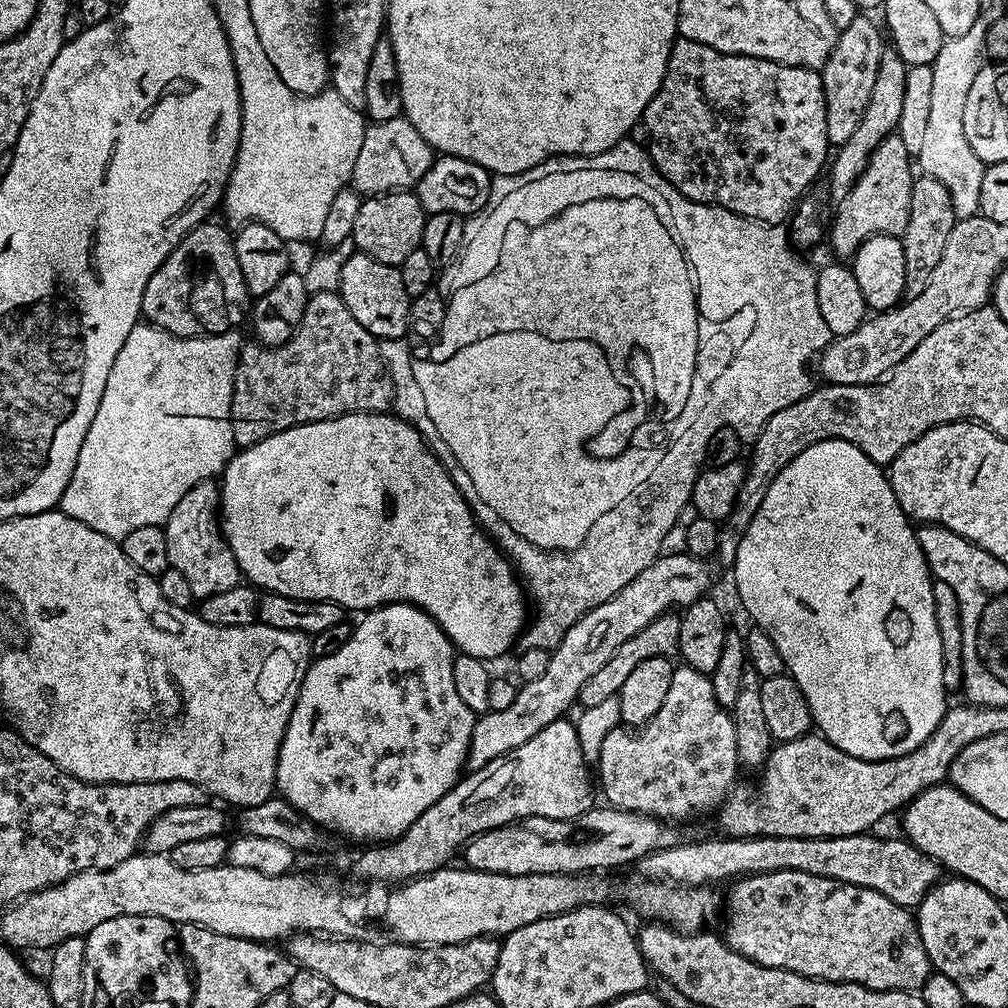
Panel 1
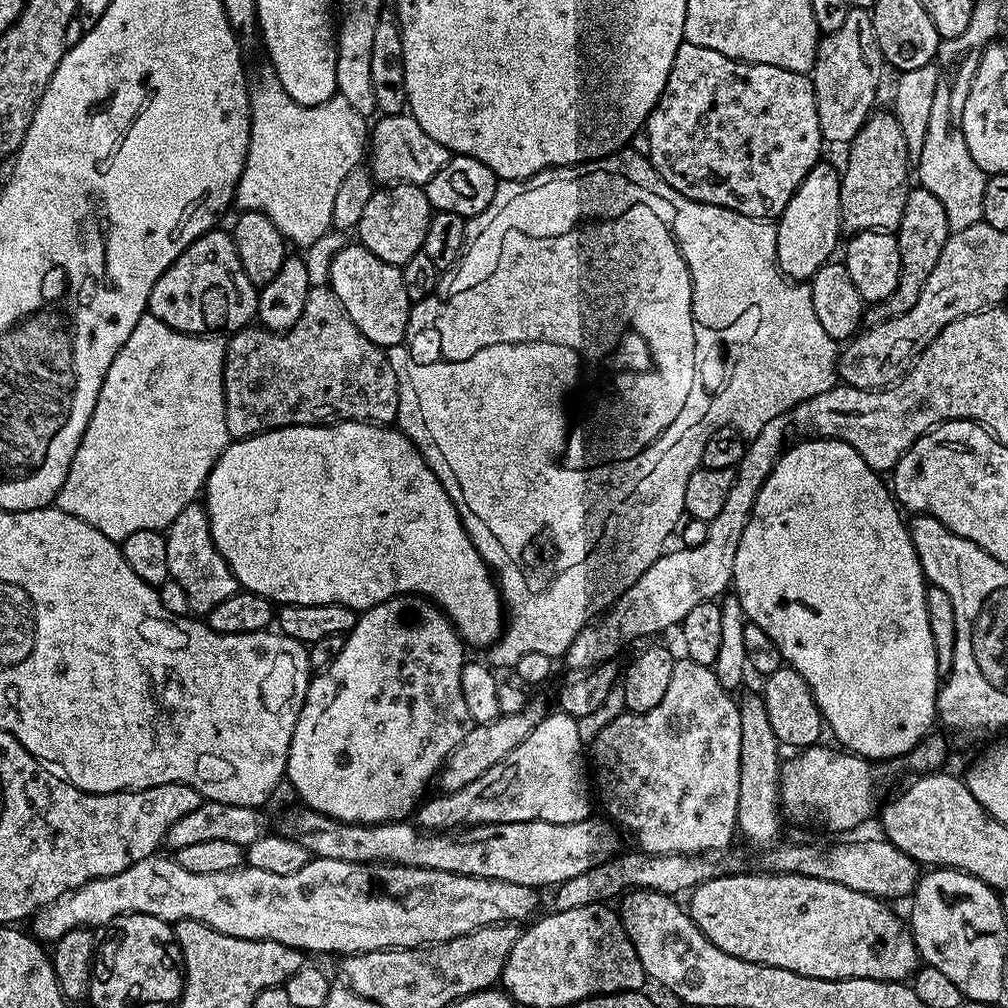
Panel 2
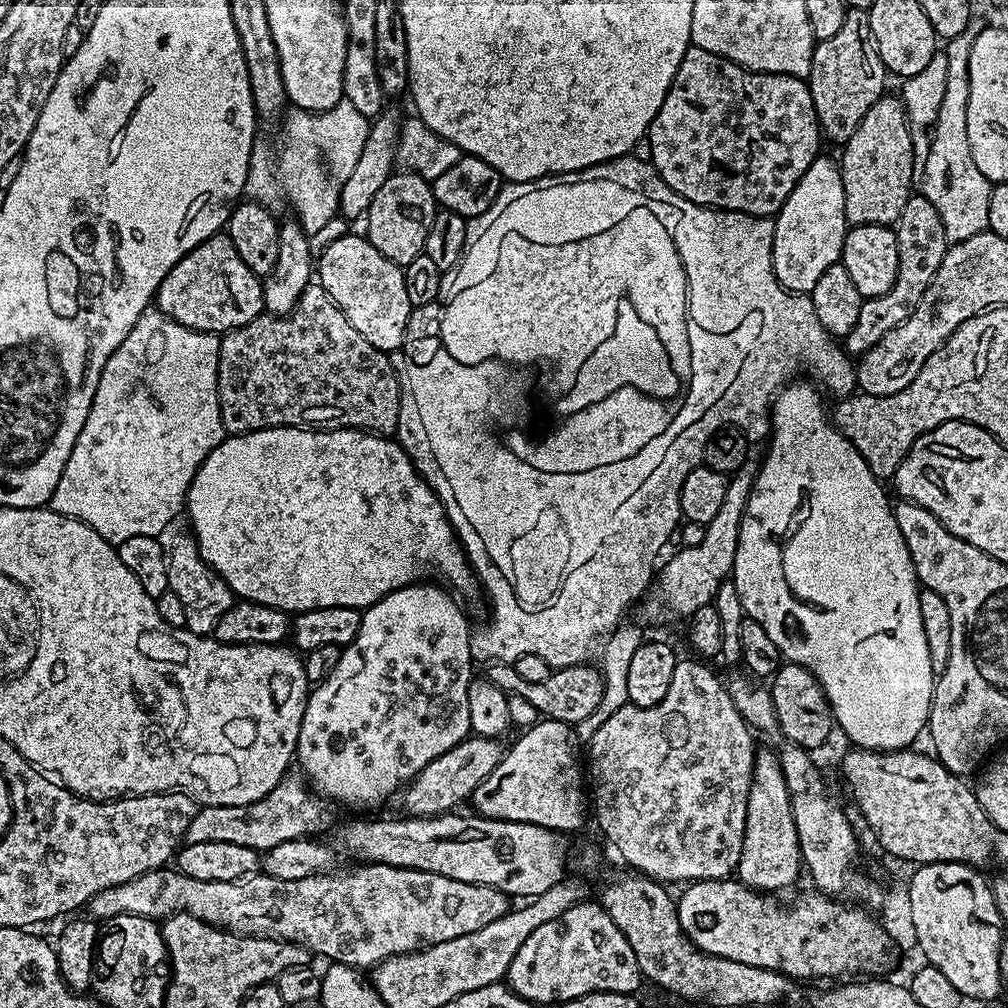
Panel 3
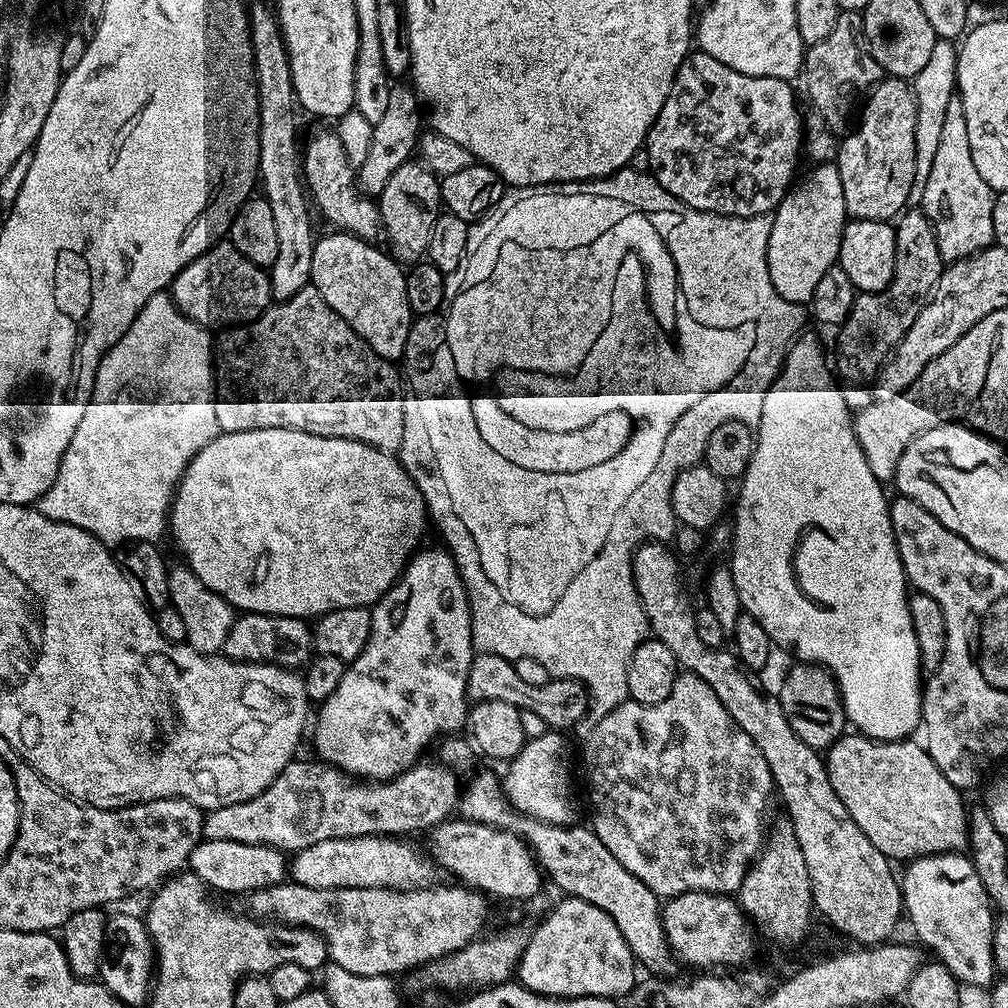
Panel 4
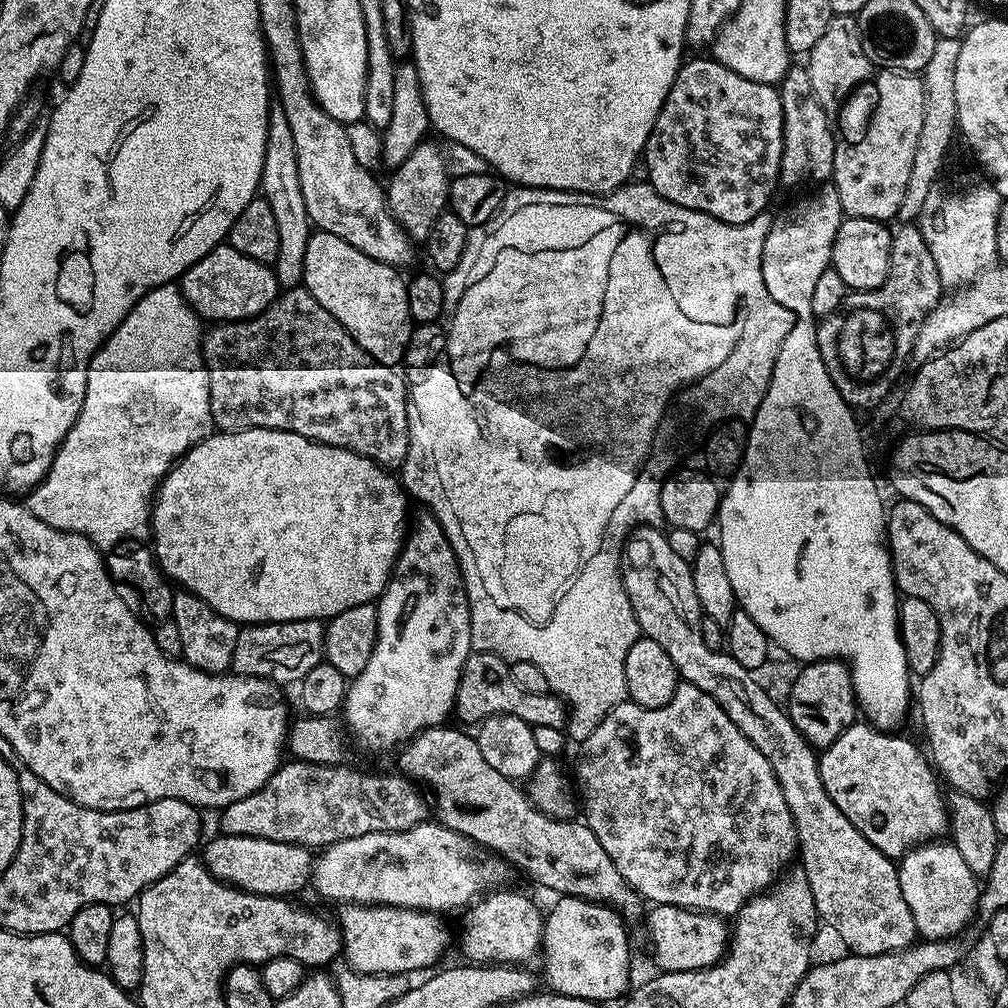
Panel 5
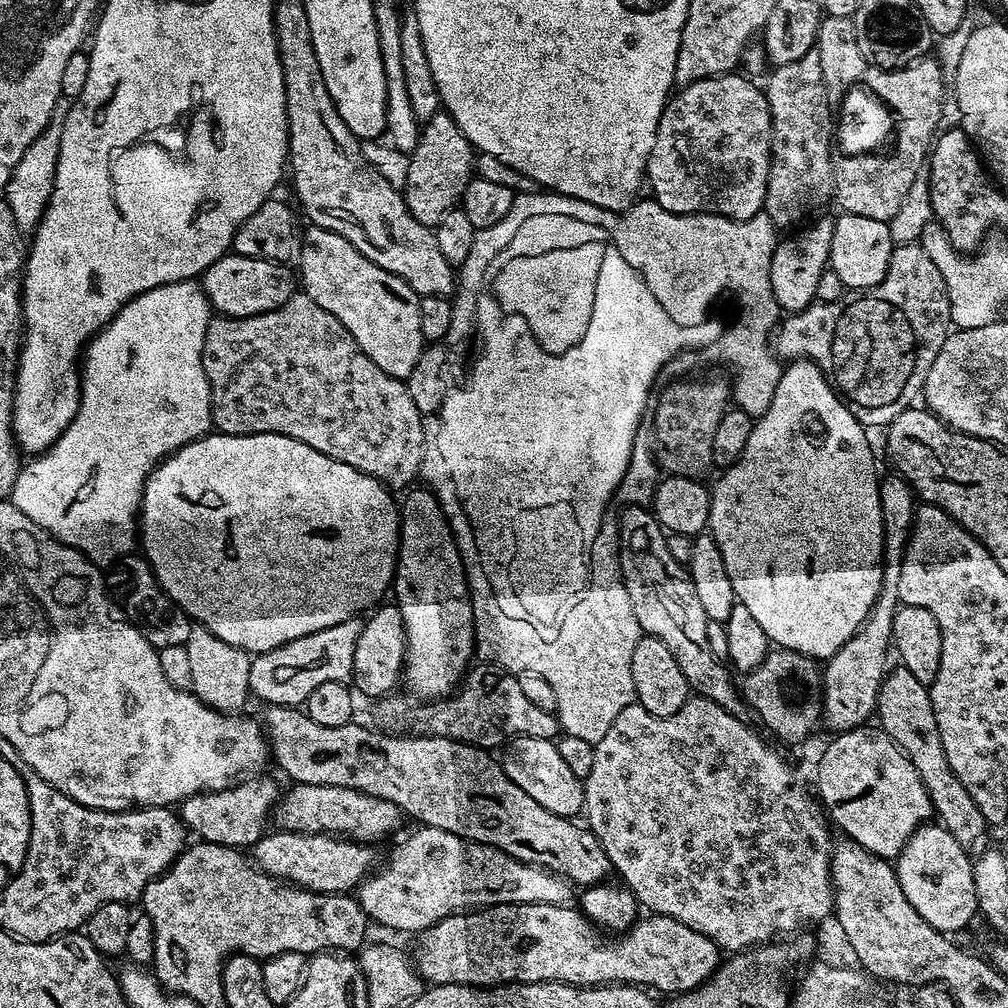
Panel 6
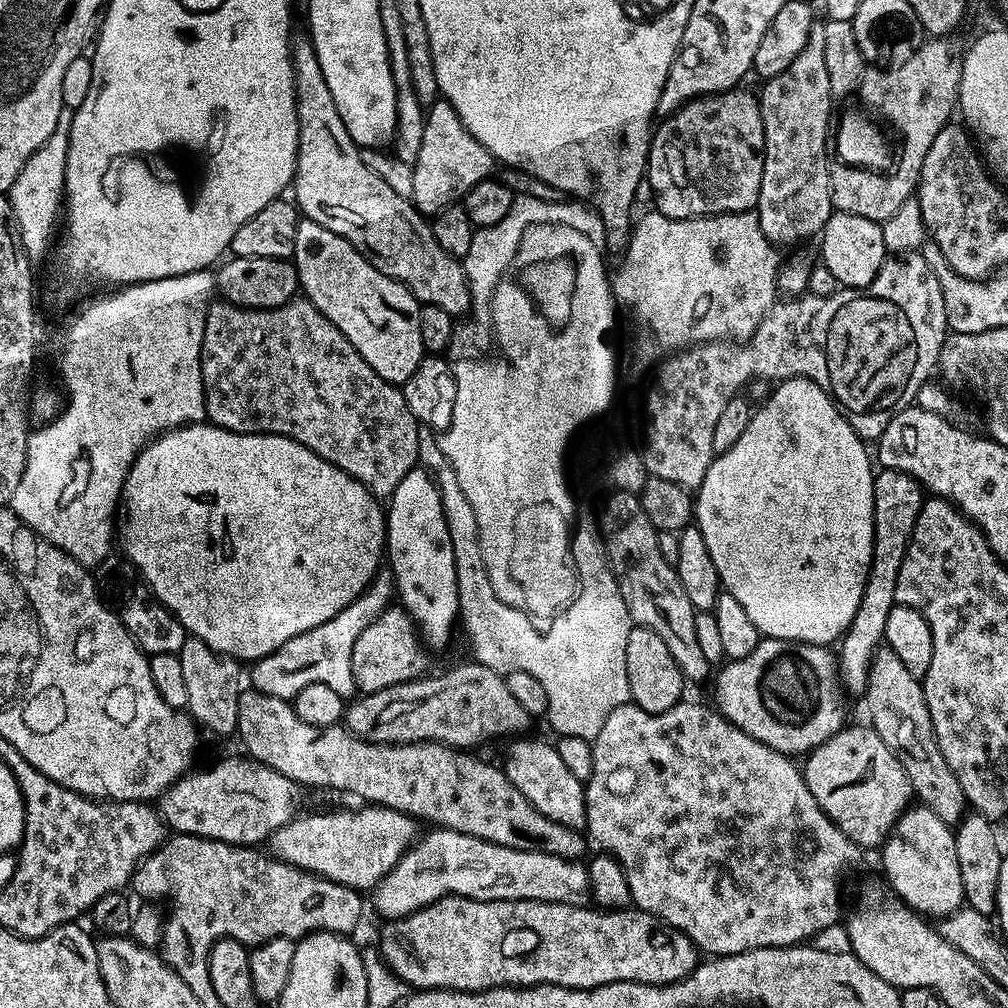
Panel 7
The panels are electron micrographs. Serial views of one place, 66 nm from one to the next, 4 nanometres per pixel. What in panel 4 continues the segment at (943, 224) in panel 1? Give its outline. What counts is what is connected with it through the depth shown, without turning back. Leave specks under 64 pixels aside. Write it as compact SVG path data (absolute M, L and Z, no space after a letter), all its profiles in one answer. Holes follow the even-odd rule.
M916 206L909 207L907 210L900 213L898 219L894 224L896 230L896 241L894 242L894 274L892 275L892 281L885 286L881 292L860 292L857 295L854 306L850 310L850 314L844 320L844 323L839 325L838 331L840 332L836 336L836 364L834 360L834 368L844 382L872 382L875 381L879 371L884 366L885 360L896 351L897 344L900 343L901 338L906 334L906 330L910 330L910 326L914 326L914 318L918 318L920 309L924 307L924 301L928 299L932 294L933 288L935 288L940 273L944 271L946 267L946 261L940 256L940 251L938 250L938 242L934 238L934 230L932 229L932 223L926 218L926 214Z

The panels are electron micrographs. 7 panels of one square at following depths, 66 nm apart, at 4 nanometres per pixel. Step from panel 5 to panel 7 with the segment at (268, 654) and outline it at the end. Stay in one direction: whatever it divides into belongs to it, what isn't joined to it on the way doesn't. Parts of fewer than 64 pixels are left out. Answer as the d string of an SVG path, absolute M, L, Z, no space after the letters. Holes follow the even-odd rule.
M381 570L376 573L371 584L369 584L368 591L363 592L354 603L342 609L337 616L322 622L322 626L314 626L310 631L290 638L281 648L274 650L269 656L263 656L262 659L255 661L251 665L251 687L262 694L270 694L274 698L282 698L286 701L291 701L292 697L298 694L298 690L302 690L302 686L310 686L311 684L330 686L330 690L334 690L339 696L345 698L355 697L358 689L352 673L354 642L358 642L358 634L362 634L362 630L366 630L366 626L370 626L370 622L378 619L390 607L393 600L394 581L392 573L388 570Z

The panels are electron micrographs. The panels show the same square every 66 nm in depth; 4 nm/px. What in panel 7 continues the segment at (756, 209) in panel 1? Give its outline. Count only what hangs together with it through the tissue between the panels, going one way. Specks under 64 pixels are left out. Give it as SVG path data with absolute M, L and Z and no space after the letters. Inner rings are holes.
M740 91L700 96L655 125L648 146L646 169L655 211L671 220L695 220L697 216L722 216L755 209L758 190L762 186L764 127L759 99L753 93L751 96L748 92Z

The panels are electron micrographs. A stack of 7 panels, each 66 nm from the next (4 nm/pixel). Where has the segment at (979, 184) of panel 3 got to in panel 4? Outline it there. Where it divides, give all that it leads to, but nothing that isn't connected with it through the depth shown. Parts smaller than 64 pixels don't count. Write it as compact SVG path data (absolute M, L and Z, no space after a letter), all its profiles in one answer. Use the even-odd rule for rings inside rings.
M959 95L952 96L950 106L946 109L946 123L942 126L942 138L938 141L938 151L926 181L925 193L919 204L926 218L932 223L934 238L938 242L938 250L943 260L946 262L961 260L964 256L981 252L993 243L995 201L992 188L986 186L986 181L978 175L978 169L974 167L974 158L970 158L970 134L966 130L966 110L962 110Z

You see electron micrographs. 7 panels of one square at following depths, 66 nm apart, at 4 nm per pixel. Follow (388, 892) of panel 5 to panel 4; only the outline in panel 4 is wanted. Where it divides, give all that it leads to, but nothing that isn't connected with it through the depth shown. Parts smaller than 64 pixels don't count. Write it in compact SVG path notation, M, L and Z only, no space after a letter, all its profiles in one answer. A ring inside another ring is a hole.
M359 836L338 838L306 846L290 860L290 876L295 883L315 888L427 888L438 873L431 855L419 852L404 838Z

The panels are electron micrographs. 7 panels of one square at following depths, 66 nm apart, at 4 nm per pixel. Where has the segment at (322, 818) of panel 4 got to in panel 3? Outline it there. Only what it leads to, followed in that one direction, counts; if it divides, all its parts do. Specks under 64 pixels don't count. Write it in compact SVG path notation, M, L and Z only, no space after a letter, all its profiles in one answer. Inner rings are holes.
M469 735L467 740L463 740L458 746L446 750L434 762L422 766L410 783L404 785L399 793L398 801L405 808L409 817L414 816L443 816L451 813L460 803L467 801L478 786L490 775L498 766L498 762L504 757L505 745L500 745L499 739L491 736ZM286 774L258 802L250 802L246 806L210 806L197 807L194 822L184 835L184 844L194 842L234 842L234 846L253 848L261 854L270 851L281 842L316 838L333 827L332 812L329 801L319 792L313 790L303 775Z

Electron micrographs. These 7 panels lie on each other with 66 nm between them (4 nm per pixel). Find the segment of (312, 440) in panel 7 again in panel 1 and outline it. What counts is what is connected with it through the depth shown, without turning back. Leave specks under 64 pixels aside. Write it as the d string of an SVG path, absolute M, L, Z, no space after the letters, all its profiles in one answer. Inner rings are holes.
M339 291L311 293L306 306L306 314L302 314L302 322L298 326L298 330L284 344L280 344L276 348L270 348L267 344L251 343L245 343L240 349L236 377L234 378L234 394L230 406L234 442L240 448L249 448L251 444L262 442L266 438L270 438L282 430L290 430L294 426L302 426L319 420L332 420L336 416L341 416L347 412L386 412L393 407L392 375L388 372L383 354L379 352L380 340L371 336L366 330L366 326L362 326L362 322L358 322L358 318L354 318L354 314L350 314L350 310L346 306L346 302L340 297Z

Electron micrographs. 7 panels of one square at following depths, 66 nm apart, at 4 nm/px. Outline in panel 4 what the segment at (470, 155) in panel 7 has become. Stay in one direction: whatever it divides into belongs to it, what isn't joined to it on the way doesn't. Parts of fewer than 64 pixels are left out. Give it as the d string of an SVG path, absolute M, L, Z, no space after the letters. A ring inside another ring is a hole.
M423 162L398 166L378 198L378 207L382 236L388 239L391 255L404 266L417 263L428 251L430 230L434 230L434 222L442 211L440 180Z

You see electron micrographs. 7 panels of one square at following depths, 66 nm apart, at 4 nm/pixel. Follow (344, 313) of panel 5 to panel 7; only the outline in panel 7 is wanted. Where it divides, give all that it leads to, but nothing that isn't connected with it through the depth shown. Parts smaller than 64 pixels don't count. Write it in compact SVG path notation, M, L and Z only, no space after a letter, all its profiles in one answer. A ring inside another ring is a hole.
M298 219L298 230L294 234L294 254L291 259L296 266L303 295L312 301L313 306L352 343L354 350L371 366L374 374L386 378L386 382L403 386L419 368L426 353L422 346L422 334L418 334L418 314L420 301L405 284L382 274L346 238L318 226L313 220Z

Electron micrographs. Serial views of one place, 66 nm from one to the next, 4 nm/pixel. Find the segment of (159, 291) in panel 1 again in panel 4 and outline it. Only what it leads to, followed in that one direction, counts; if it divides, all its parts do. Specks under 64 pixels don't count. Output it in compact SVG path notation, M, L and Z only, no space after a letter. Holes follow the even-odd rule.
M217 242L211 248L207 248L201 256L194 258L194 262L190 262L172 279L170 295L178 312L209 330L215 329L215 324L224 324L220 326L249 324L273 303L268 272L250 262L250 258L242 258L242 254L238 254L238 250L231 242Z

